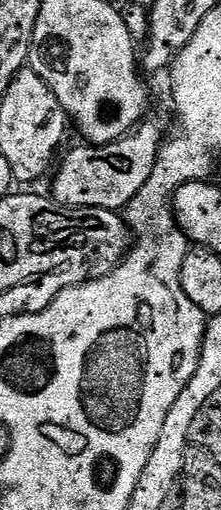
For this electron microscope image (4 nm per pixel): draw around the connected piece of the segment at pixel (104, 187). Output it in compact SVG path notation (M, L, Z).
M143 121L125 138L110 142L106 146L81 144L66 159L61 159L62 168L53 175L52 197L61 206L80 208L100 208L101 210L121 211L148 184L152 168L156 168L158 151L164 145L162 130L154 122Z

